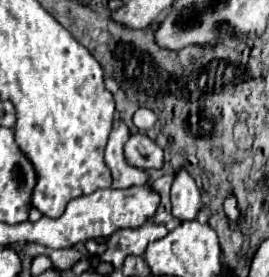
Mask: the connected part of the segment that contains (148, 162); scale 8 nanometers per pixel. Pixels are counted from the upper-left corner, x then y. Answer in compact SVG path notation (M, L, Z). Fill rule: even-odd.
M132 135L128 143L124 145L124 157L130 165L138 169L162 169L164 159L162 159L162 149L148 139L146 135Z

